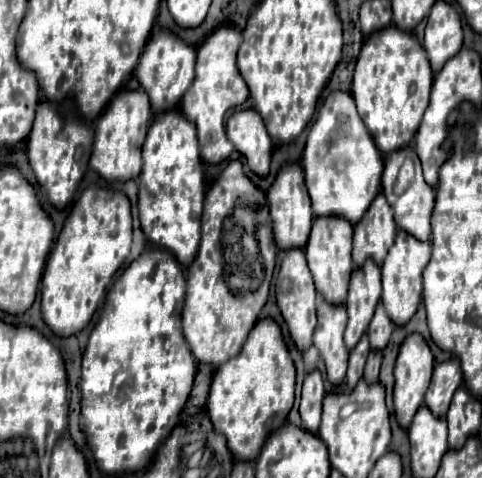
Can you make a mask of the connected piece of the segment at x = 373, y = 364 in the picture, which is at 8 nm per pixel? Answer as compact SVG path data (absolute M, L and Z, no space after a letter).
M370 353L368 361L366 361L366 369L364 369L364 381L368 385L372 385L372 383L378 381L380 365L382 365L382 353Z

